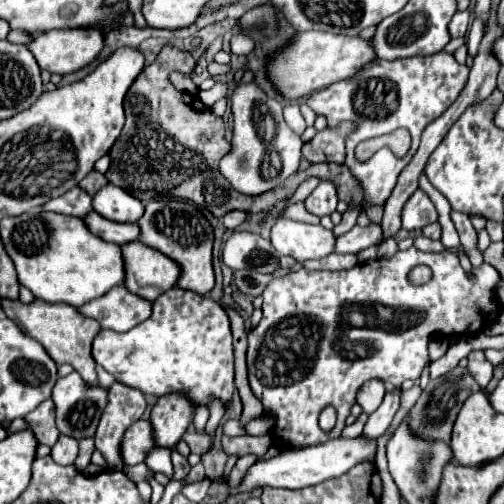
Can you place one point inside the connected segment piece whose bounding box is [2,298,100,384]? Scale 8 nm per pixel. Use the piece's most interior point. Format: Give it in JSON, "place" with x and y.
{"place":[66,334]}

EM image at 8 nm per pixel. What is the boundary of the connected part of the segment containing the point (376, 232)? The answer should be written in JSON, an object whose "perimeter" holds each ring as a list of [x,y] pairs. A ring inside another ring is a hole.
{"perimeter":[[[372,224],[368,228],[354,226],[350,232],[336,238],[336,254],[358,254],[360,250],[382,240],[380,224]]]}

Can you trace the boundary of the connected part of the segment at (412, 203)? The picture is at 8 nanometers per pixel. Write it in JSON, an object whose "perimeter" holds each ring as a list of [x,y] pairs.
{"perimeter":[[[418,188],[412,198],[406,202],[402,210],[402,228],[406,230],[416,230],[426,224],[432,224],[438,220],[438,212],[430,198]]]}

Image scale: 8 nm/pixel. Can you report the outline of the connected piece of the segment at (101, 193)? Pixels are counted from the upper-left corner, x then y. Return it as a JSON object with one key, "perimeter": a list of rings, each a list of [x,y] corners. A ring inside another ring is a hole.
{"perimeter":[[[106,184],[94,194],[92,206],[112,222],[138,222],[144,214],[144,204],[114,184]]]}

